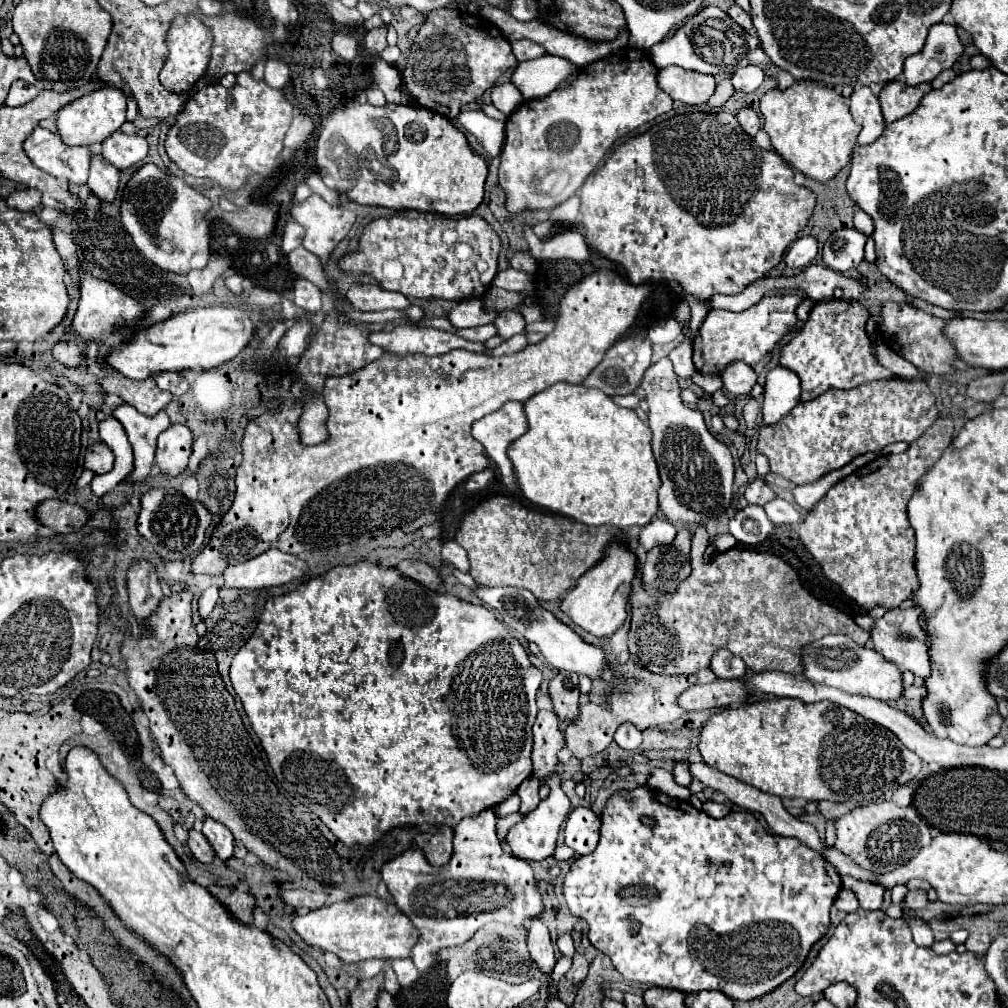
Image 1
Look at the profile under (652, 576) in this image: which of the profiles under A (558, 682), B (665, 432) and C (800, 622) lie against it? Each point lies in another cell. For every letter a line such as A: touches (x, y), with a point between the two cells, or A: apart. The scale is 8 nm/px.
A: apart
B: touches (685, 526)
C: touches (680, 582)

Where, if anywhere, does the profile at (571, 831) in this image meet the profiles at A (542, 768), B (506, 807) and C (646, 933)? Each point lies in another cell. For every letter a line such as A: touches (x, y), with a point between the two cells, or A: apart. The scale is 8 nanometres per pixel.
A: apart
B: apart
C: touches (598, 840)

